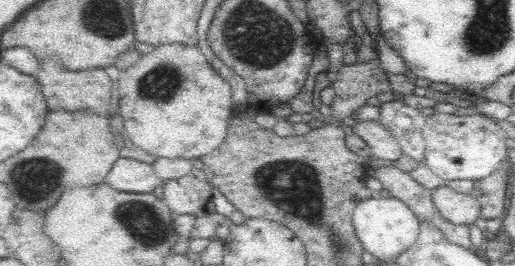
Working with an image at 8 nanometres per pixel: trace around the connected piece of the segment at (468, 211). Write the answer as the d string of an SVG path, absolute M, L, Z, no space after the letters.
M447 183L431 192L436 209L450 223L468 226L481 217L480 202L470 194L458 193L452 190Z

